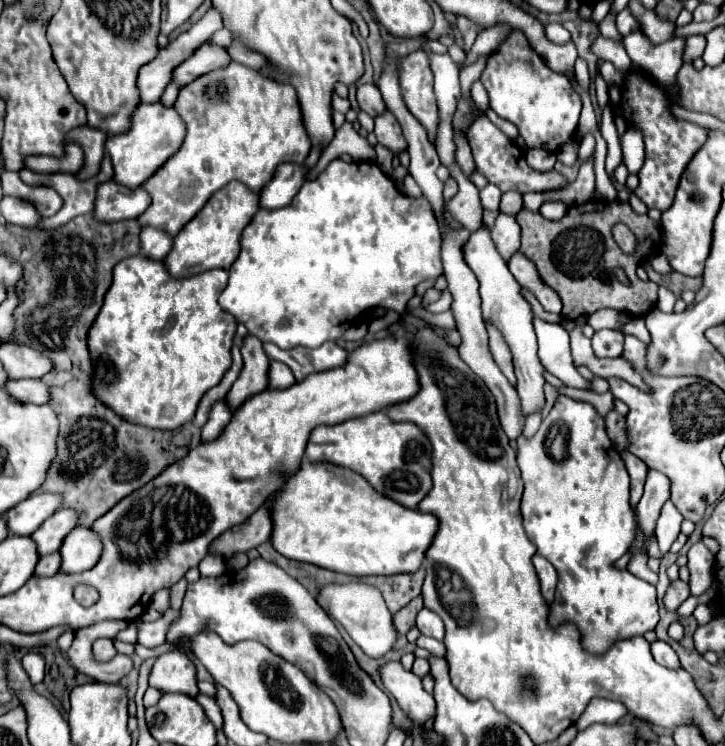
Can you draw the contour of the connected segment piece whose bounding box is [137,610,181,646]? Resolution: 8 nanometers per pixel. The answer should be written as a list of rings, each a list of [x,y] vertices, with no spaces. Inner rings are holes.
[[[171,610],[157,622],[143,622],[139,618],[137,620],[139,622],[139,644],[143,644],[143,646],[159,646],[159,644],[163,644],[171,622],[177,620],[179,614],[181,614],[179,610]]]

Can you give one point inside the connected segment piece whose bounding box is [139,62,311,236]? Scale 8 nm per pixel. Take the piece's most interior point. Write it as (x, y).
(241, 125)

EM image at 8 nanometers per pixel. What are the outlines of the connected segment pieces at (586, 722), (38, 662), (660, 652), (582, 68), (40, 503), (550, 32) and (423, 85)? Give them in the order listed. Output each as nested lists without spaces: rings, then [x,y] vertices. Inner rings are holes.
[[[593,698],[575,726],[577,730],[585,730],[591,724],[617,724],[625,714],[627,714],[627,708],[621,702]]]
[[[29,652],[23,656],[23,668],[29,672],[29,678],[33,680],[33,684],[43,682],[43,674],[45,674],[45,658],[39,652]]]
[[[663,640],[651,642],[651,654],[653,654],[653,658],[655,658],[661,666],[665,666],[665,668],[679,668],[679,666],[681,666],[675,650],[673,650],[667,642],[663,642]]]
[[[579,58],[579,60],[575,62],[575,74],[577,74],[577,80],[581,82],[581,88],[587,90],[591,78],[589,78],[589,72],[587,72],[587,62],[585,62],[583,58]]]
[[[51,492],[33,494],[27,500],[23,500],[21,504],[17,504],[17,508],[9,510],[5,514],[5,520],[7,520],[7,526],[13,534],[29,536],[49,516],[53,516],[61,506],[63,506],[61,494],[51,494]]]
[[[547,24],[545,26],[545,36],[553,44],[565,44],[565,42],[571,40],[571,34],[561,24]]]
[[[413,52],[413,56],[401,60],[401,92],[409,112],[423,124],[429,142],[435,144],[439,112],[433,91],[433,72],[425,52]]]

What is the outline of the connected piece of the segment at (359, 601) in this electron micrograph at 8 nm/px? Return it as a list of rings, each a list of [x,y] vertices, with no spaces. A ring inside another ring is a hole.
[[[349,582],[349,584],[325,584],[319,588],[315,600],[319,602],[321,608],[325,608],[325,612],[337,620],[345,632],[353,638],[353,642],[371,658],[381,658],[385,656],[395,640],[397,640],[397,632],[393,630],[393,622],[391,622],[391,612],[387,610],[387,604],[381,596],[381,592],[375,586],[367,586],[361,582]]]

